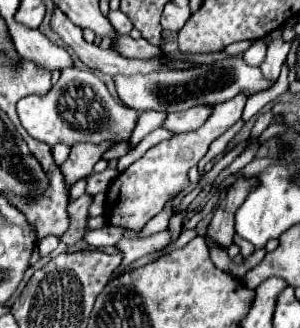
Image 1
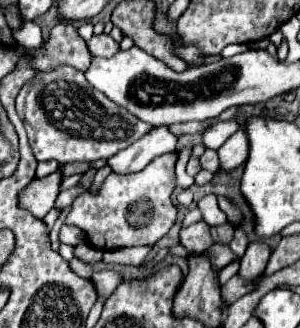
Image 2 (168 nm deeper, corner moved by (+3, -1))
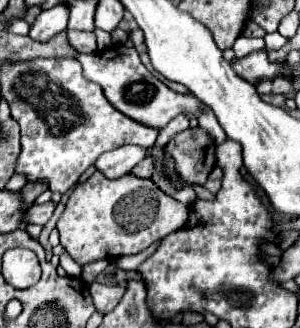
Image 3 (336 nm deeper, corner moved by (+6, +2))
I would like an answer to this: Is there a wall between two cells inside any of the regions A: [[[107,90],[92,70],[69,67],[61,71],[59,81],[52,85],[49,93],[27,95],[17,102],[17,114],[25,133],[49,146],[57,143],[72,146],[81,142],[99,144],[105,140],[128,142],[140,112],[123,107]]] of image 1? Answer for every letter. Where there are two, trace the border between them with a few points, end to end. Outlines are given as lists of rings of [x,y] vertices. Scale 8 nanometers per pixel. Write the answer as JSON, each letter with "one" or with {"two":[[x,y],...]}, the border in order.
{"A":"one"}

